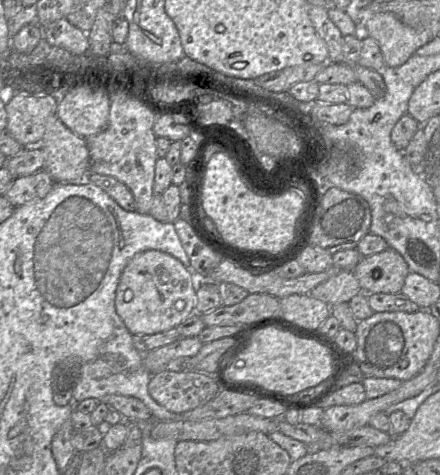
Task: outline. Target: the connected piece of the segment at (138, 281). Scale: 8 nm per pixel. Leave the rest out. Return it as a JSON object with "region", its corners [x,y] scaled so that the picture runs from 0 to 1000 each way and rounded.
{"region":[[[361,526],[325,528],[291,552],[273,581],[264,657],[300,705],[373,699],[445,657],[445,604],[445,581],[405,545]]]}

